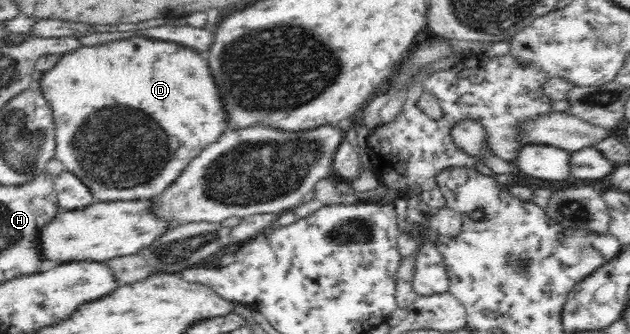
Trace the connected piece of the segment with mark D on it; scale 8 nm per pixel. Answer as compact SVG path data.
M129 38L129 40L119 40L103 46L85 46L75 52L64 54L56 66L45 74L37 76L37 84L41 92L45 95L45 100L53 109L56 129L54 130L54 140L57 141L57 152L54 158L61 160L65 166L65 171L72 172L78 176L85 186L90 188L96 201L113 200L143 200L157 198L174 180L181 174L182 170L197 156L201 155L201 150L205 146L215 144L219 136L227 130L227 112L221 104L219 88L209 72L209 62L195 50L173 44L173 42L159 42L159 40L149 40L149 38Z

